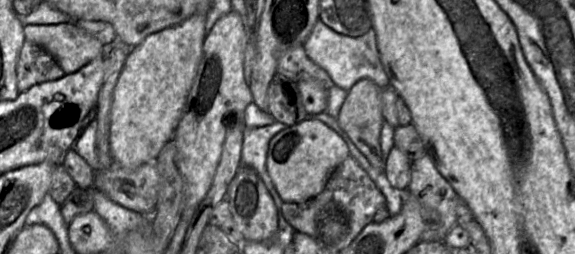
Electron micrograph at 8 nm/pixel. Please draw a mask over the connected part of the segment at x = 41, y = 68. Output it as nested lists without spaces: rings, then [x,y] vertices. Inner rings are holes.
[[[25,40],[18,57],[16,75],[21,93],[35,85],[60,79],[65,72],[45,49]]]

